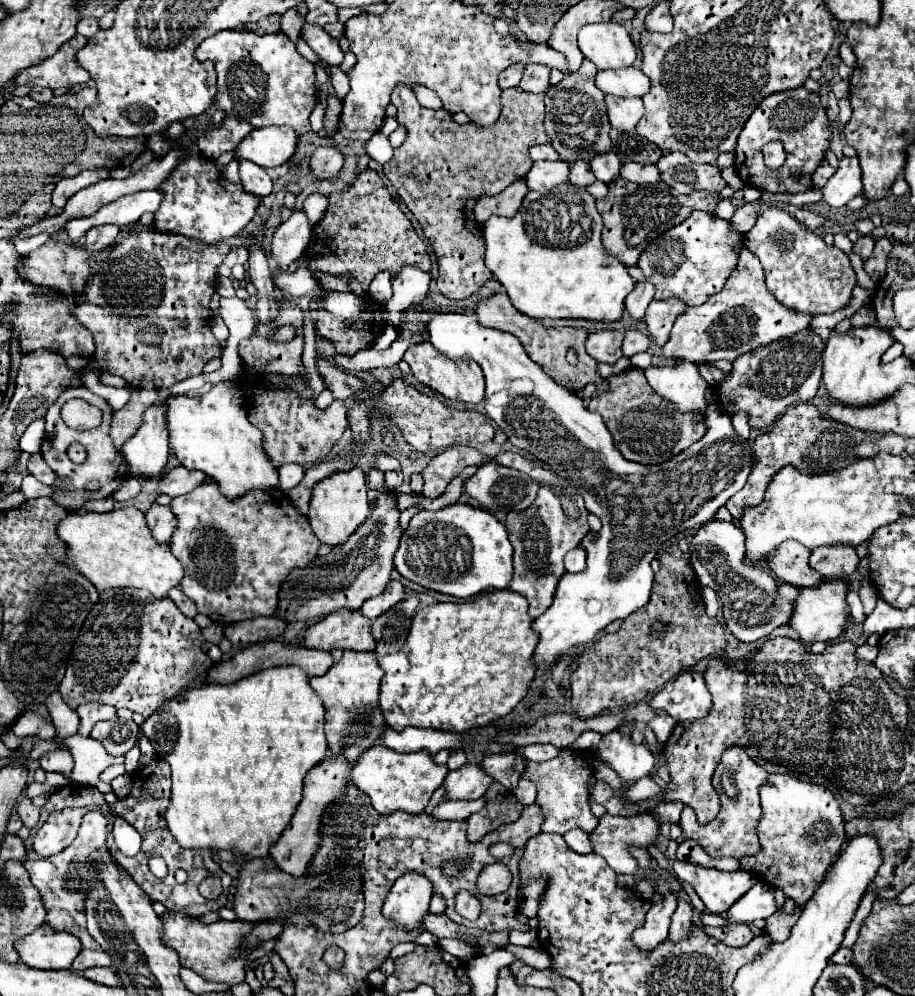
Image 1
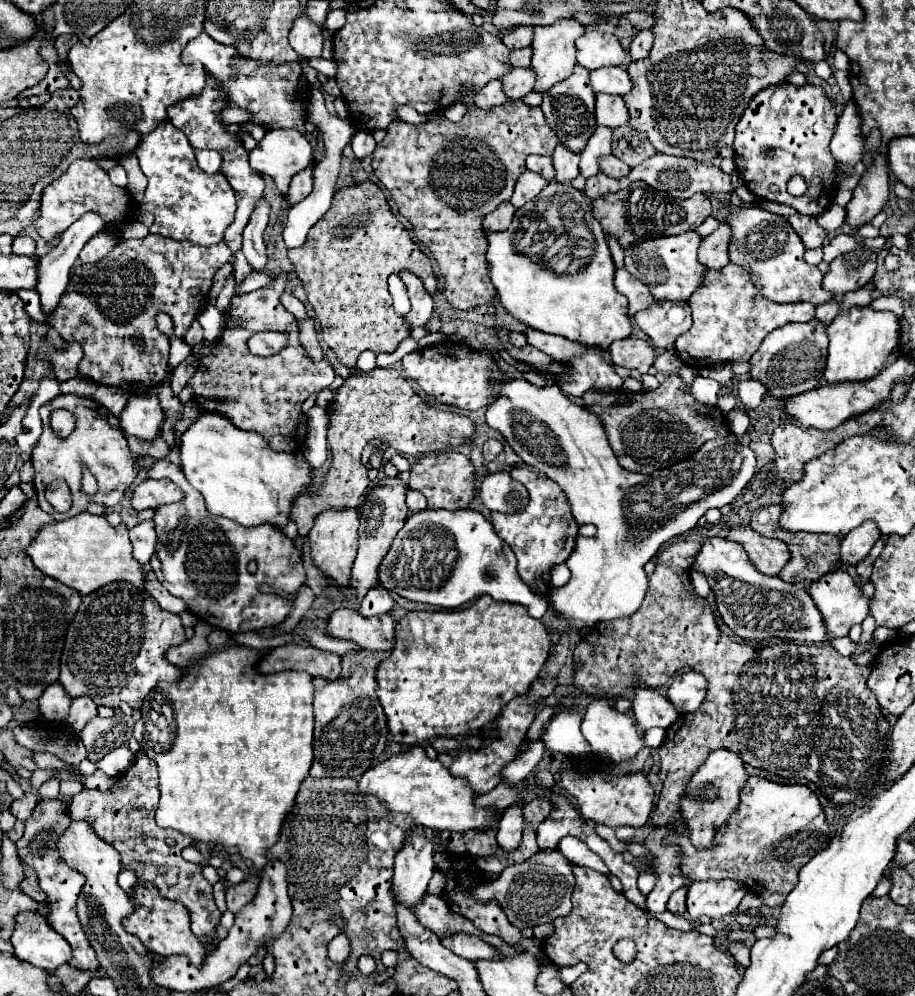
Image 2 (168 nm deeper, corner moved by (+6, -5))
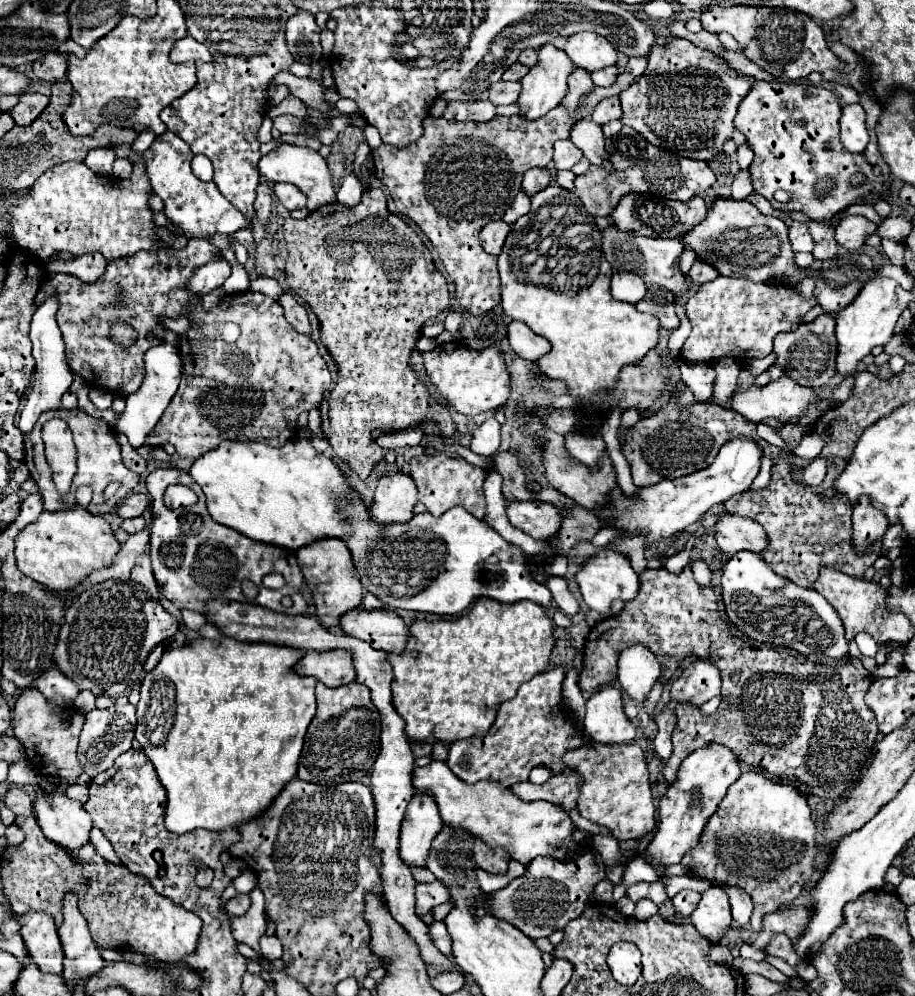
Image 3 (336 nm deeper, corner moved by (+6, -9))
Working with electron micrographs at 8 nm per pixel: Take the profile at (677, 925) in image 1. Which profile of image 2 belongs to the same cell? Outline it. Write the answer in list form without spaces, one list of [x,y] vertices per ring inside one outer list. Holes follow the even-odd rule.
[[[686,887],[674,891],[674,895],[668,901],[668,911],[674,915],[684,915],[686,913]]]

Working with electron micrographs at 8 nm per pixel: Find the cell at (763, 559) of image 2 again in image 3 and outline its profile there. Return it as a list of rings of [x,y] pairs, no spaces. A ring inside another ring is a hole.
[[[722,511],[714,525],[714,537],[718,541],[718,549],[726,553],[736,551],[752,551],[762,553],[766,549],[766,533],[758,523],[744,517],[734,517]]]

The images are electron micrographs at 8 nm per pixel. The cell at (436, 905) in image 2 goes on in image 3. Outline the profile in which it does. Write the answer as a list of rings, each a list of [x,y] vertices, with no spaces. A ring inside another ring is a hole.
[[[435,880],[432,883],[416,883],[415,886],[415,909],[418,911],[418,917],[426,915],[432,907],[448,901],[448,889]]]

